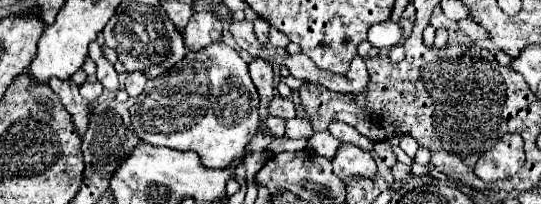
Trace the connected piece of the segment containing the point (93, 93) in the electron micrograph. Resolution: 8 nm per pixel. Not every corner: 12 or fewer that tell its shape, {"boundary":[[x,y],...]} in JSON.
{"boundary":[[84,83],[80,95],[88,101],[96,101],[104,87],[96,83]]}

